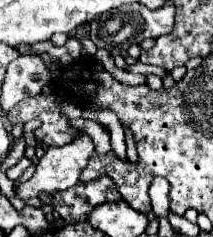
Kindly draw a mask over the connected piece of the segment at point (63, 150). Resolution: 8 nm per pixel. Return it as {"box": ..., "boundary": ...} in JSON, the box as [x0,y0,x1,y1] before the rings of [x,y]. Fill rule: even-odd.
{"box":[17,131,95,201],"boundary":[[[79,131],[69,145],[63,145],[63,147],[47,147],[45,155],[37,163],[35,175],[29,181],[25,181],[23,185],[17,187],[19,199],[25,201],[29,197],[39,197],[39,193],[43,193],[43,191],[53,195],[55,191],[65,191],[65,189],[77,185],[79,183],[79,177],[81,177],[81,171],[87,167],[87,161],[91,159],[93,151],[95,151],[95,145],[93,145],[91,137],[85,131]]]}

